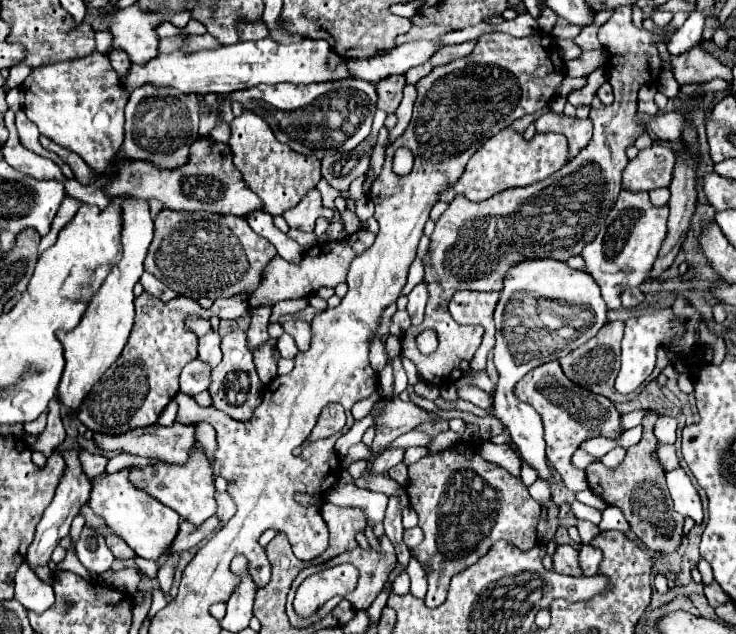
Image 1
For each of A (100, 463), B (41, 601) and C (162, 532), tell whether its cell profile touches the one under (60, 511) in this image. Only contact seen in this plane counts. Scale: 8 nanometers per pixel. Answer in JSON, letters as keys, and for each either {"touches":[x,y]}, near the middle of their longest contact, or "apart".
{"A":{"touches":[81,466]},"B":{"touches":[29,566]},"C":{"touches":[90,491]}}

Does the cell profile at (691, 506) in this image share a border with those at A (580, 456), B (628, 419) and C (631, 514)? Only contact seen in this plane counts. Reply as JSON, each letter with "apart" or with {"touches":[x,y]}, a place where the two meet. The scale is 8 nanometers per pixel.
{"A":"apart","B":"apart","C":{"touches":[671,498]}}

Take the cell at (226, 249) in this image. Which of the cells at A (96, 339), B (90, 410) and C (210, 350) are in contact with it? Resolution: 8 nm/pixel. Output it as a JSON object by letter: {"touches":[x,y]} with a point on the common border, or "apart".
{"A":{"touches":[149,244]},"B":{"touches":[231,297]},"C":"apart"}

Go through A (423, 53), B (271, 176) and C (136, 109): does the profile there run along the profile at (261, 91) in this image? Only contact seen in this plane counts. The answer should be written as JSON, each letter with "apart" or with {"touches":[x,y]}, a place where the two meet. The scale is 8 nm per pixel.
{"A":{"touches":[363,79]},"B":{"touches":[277,137]},"C":{"touches":[199,106]}}

